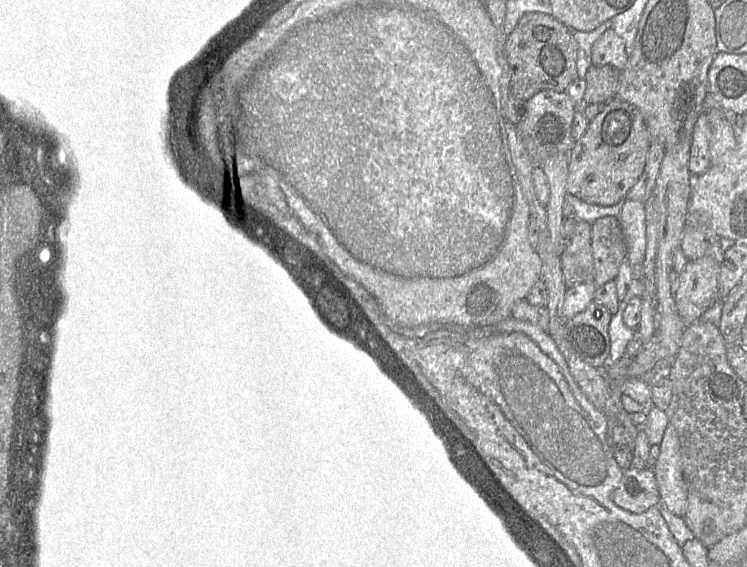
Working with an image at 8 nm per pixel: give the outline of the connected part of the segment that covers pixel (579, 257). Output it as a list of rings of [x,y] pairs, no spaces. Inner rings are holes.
[[[579,220],[572,238],[565,243],[560,261],[564,281],[568,288],[594,281],[591,235],[592,223]]]

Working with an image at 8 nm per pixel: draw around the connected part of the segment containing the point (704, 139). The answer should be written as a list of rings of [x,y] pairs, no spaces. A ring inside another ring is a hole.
[[[703,111],[694,125],[688,167],[693,176],[705,173],[710,166],[711,129],[708,116]]]

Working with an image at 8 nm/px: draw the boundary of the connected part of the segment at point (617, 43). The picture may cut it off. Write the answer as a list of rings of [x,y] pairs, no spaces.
[[[609,28],[594,42],[591,60],[592,65],[612,65],[622,71],[628,60],[624,40]]]

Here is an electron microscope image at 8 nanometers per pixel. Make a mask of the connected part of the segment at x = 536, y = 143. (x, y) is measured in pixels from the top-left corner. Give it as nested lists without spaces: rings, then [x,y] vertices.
[[[541,90],[525,101],[525,114],[515,124],[518,136],[529,153],[535,167],[557,153],[570,153],[575,139],[571,126],[576,105],[566,91]]]

